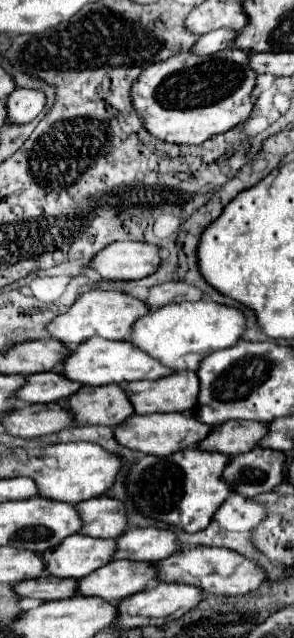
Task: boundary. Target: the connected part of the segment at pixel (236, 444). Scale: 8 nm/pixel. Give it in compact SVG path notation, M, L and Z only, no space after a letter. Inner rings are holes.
M226 421L216 427L202 443L204 451L218 451L224 455L240 455L258 447L260 439L268 433L268 423L260 421Z

